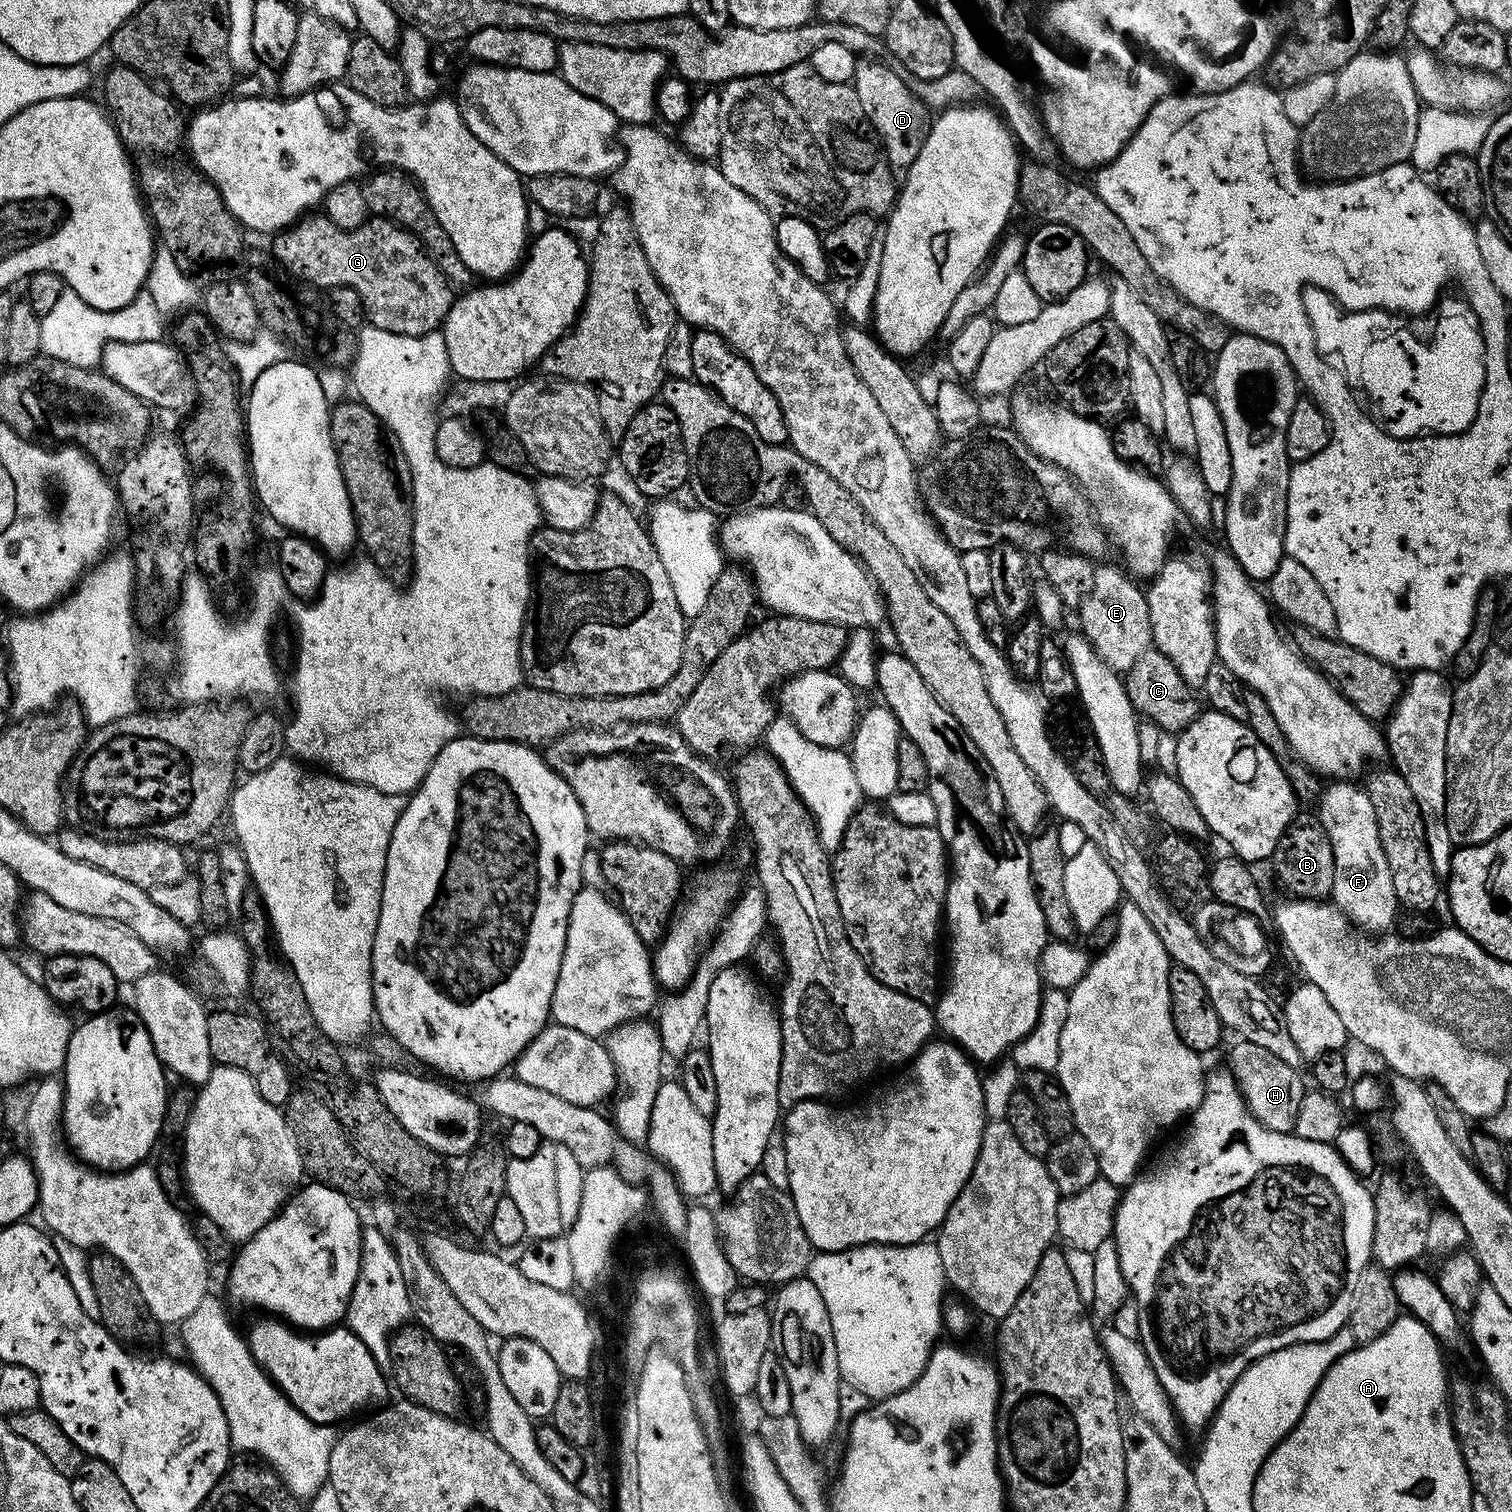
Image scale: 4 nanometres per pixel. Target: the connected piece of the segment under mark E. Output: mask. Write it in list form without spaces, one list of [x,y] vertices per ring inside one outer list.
[[[1097,567],[1094,574],[1094,586],[1080,604],[1078,615],[1080,615],[1079,631],[1090,642],[1090,646],[1098,654],[1098,658],[1102,658],[1102,662],[1106,662],[1106,666],[1110,666],[1118,674],[1123,674],[1130,670],[1130,666],[1134,666],[1134,662],[1145,650],[1153,647],[1152,623],[1145,589],[1139,588],[1136,585],[1139,583],[1127,571],[1117,568]]]

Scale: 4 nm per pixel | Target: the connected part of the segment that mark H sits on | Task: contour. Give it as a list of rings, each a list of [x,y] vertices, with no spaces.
[[[1237,1039],[1236,1045],[1228,1052],[1227,1071],[1232,1073],[1240,1087],[1240,1095],[1254,1119],[1272,1132],[1291,1133],[1298,1118],[1299,1106],[1306,1093],[1304,1080],[1297,1069],[1286,1066],[1282,1058],[1274,1058],[1270,1050],[1254,1046],[1254,1042]]]

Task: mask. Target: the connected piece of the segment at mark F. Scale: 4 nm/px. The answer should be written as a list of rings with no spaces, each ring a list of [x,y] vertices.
[[[1348,782],[1329,783],[1332,785],[1327,785],[1318,797],[1318,815],[1334,850],[1334,890],[1330,900],[1357,929],[1384,934],[1397,923],[1398,905],[1390,866],[1386,866],[1386,854],[1378,838],[1376,808],[1361,785],[1359,788],[1344,783]]]

